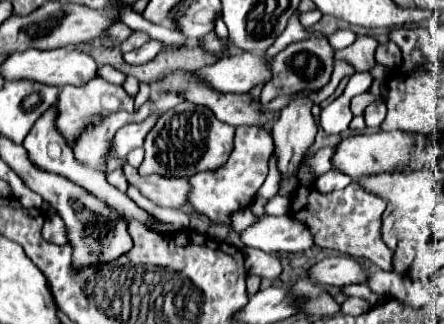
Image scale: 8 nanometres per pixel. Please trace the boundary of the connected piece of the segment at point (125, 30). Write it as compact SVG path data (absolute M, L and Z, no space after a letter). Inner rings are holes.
M114 21L108 29L104 29L104 33L102 33L104 37L108 37L112 43L122 43L124 39L128 39L130 35L132 35L132 29L128 27L128 25L124 25L124 23L118 23L118 21Z

